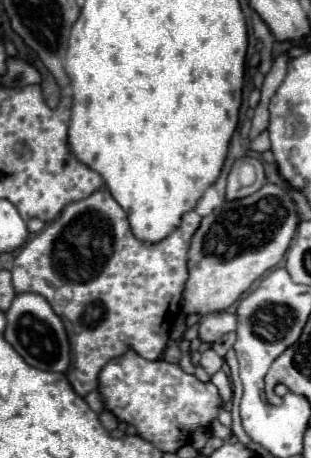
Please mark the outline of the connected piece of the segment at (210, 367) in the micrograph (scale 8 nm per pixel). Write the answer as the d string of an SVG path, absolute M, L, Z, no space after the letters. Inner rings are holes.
M208 349L208 351L204 351L202 353L202 359L200 359L200 365L206 369L206 373L212 377L216 371L220 371L220 367L222 367L222 357L220 355L216 355L212 349Z

